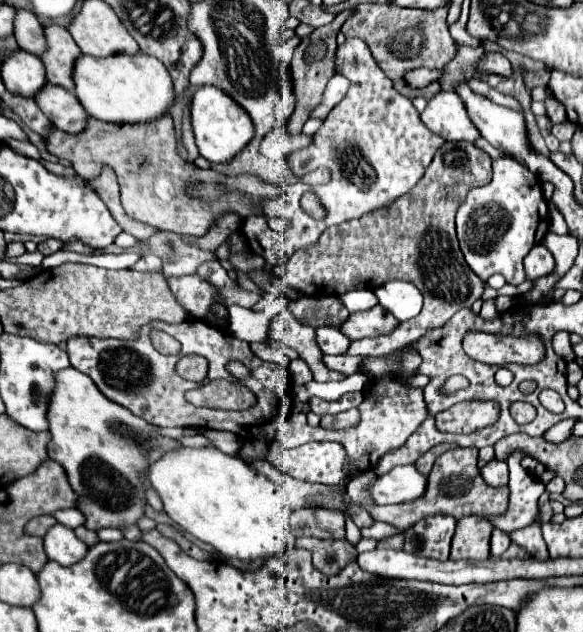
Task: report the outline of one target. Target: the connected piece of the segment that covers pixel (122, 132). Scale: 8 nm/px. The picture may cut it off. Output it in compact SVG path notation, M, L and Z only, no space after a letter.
M165 115L157 121L143 123L143 125L117 125L117 123L103 123L93 119L87 123L87 129L79 135L69 135L59 129L51 129L51 135L45 139L49 153L57 155L59 159L71 161L73 169L85 179L98 177L105 165L111 167L117 175L121 185L121 203L129 217L153 225L161 231L173 231L182 235L201 237L209 231L209 227L223 215L235 213L241 219L251 215L251 203L241 195L221 197L219 201L203 201L191 199L185 193L189 183L223 183L239 193L247 193L253 197L277 197L281 189L277 185L265 183L255 175L235 175L227 177L219 171L203 171L195 163L189 163L179 155L179 139L175 135L171 115Z

